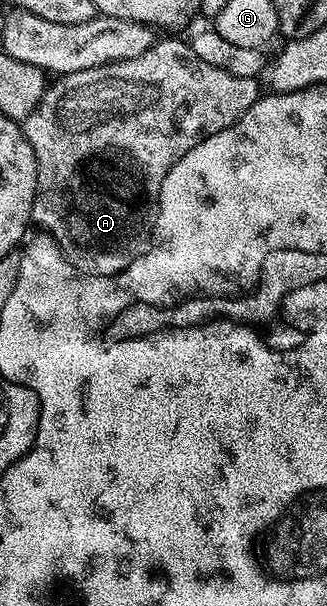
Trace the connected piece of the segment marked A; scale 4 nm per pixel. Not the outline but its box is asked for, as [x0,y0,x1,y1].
[21,41,260,274]

